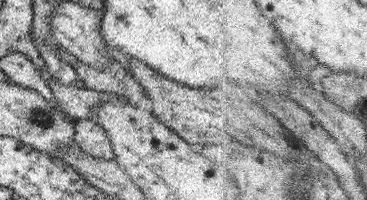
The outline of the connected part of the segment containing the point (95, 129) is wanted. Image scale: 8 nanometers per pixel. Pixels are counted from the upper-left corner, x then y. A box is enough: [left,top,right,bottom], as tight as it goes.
[72,120,116,160]

